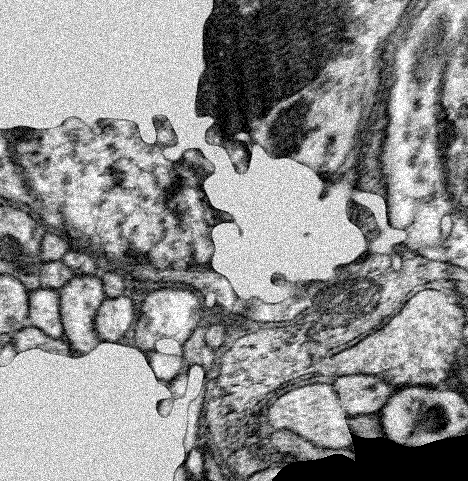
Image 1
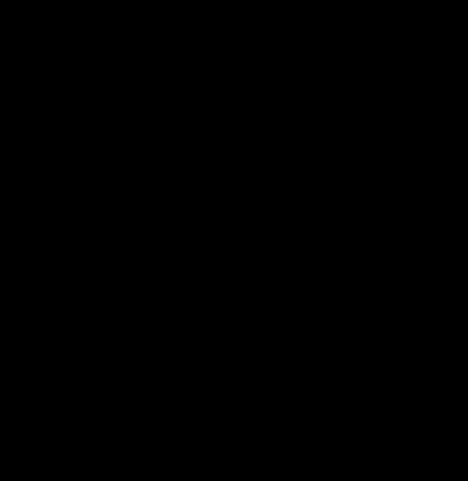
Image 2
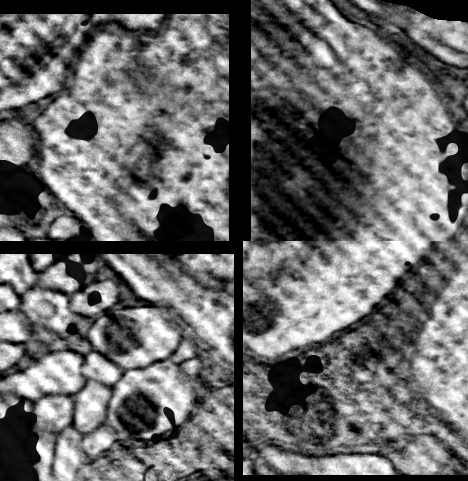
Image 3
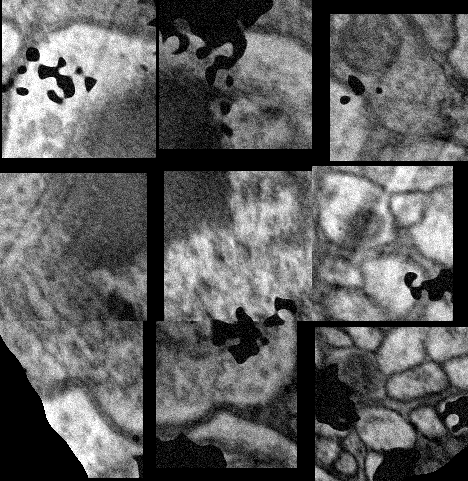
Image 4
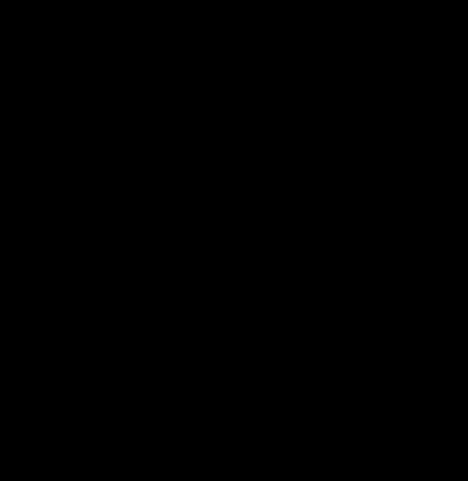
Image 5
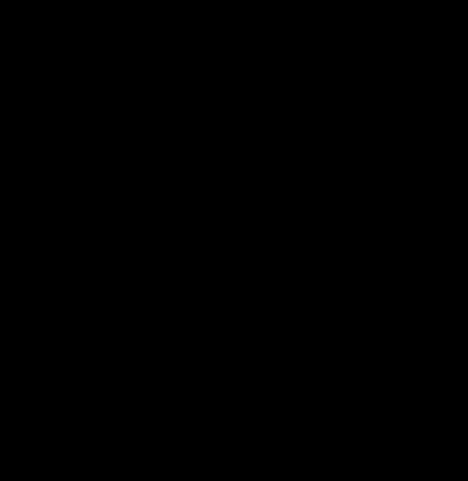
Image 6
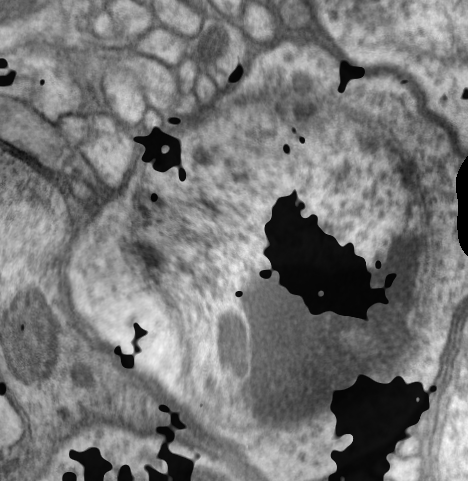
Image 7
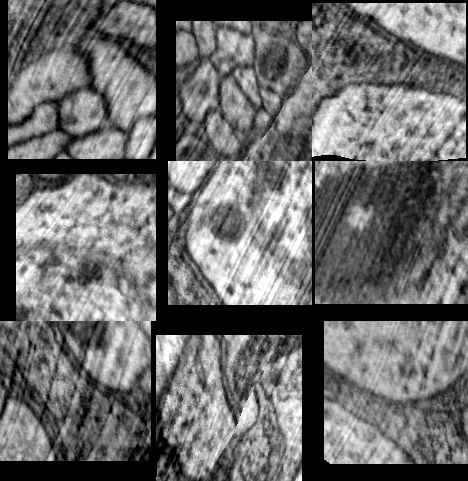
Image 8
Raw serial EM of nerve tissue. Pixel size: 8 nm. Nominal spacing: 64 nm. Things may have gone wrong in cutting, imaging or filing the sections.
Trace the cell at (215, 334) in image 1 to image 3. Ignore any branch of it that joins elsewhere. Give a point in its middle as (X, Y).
(193, 367)

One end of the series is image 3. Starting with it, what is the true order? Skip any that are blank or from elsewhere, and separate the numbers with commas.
3, 8, 4, 7, 1

